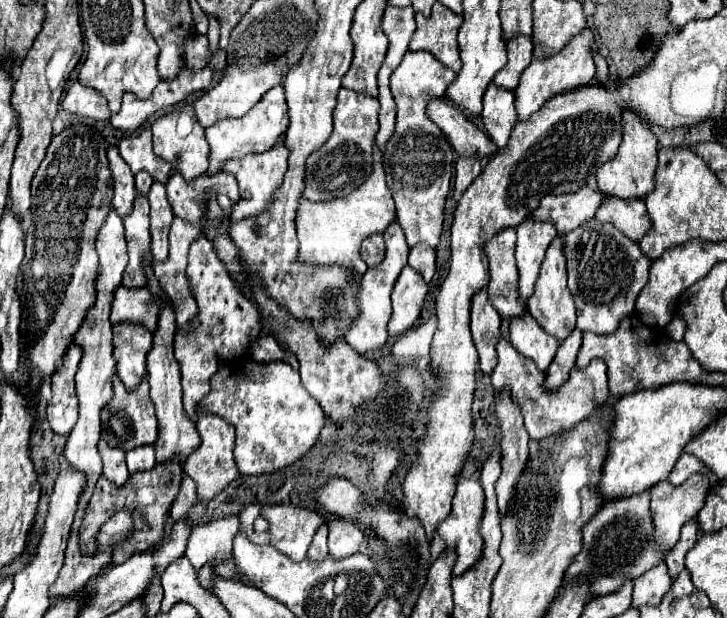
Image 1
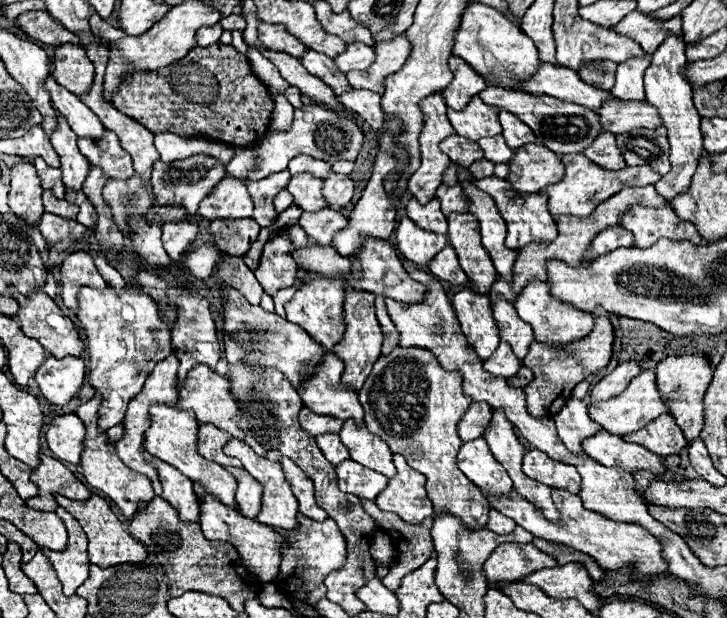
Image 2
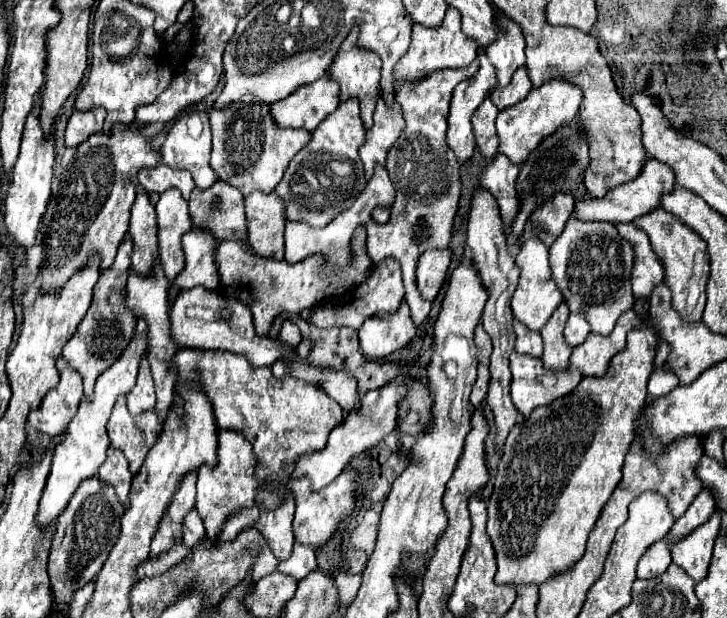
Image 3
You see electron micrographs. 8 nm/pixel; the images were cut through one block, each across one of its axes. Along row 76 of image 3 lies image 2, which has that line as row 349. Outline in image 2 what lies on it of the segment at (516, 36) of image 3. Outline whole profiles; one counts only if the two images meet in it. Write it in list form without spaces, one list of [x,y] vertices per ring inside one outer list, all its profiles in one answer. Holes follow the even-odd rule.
[[[500,342],[496,352],[484,360],[484,370],[494,374],[496,378],[512,378],[522,368],[522,362],[514,356],[508,342]]]

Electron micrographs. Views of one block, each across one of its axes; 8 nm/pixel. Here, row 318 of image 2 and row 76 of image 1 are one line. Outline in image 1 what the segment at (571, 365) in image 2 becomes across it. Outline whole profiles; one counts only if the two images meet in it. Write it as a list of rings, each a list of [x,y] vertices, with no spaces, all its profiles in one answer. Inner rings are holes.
[[[594,52],[594,62],[596,62],[596,82],[600,86],[604,86],[606,80],[608,80],[608,64],[598,52]]]

